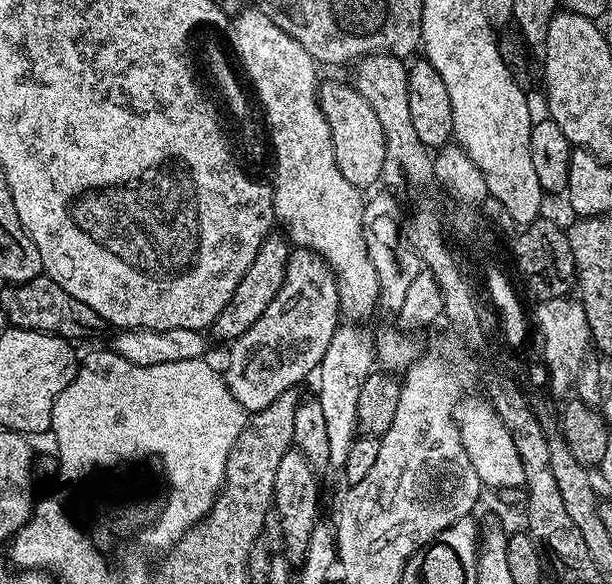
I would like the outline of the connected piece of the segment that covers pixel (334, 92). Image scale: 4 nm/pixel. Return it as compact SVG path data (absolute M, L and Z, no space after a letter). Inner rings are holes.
M323 80L318 91L318 106L330 128L336 167L340 167L344 179L363 191L383 180L382 168L386 158L384 127L380 127L380 119L376 119L376 111L372 111L368 99L356 92L353 84Z

